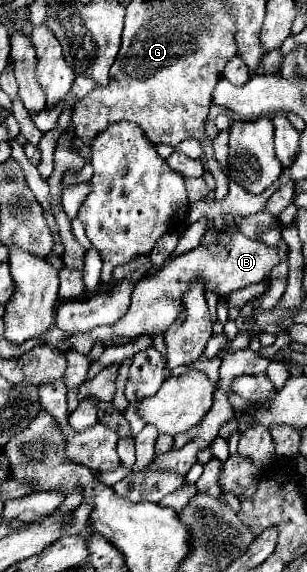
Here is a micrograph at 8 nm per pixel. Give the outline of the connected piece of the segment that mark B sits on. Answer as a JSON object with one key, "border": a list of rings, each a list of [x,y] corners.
{"border":[[[238,233],[232,237],[230,243],[202,243],[184,255],[172,257],[154,275],[136,283],[132,291],[130,309],[118,323],[114,323],[112,335],[134,337],[134,335],[152,333],[156,329],[166,331],[182,311],[182,305],[184,305],[182,297],[192,283],[202,283],[206,293],[210,291],[210,293],[216,293],[218,297],[224,297],[230,291],[242,289],[252,283],[260,283],[272,271],[272,267],[286,257],[286,249],[288,247],[284,241],[280,241],[278,247],[268,247],[264,243],[252,241],[242,233]]]}

